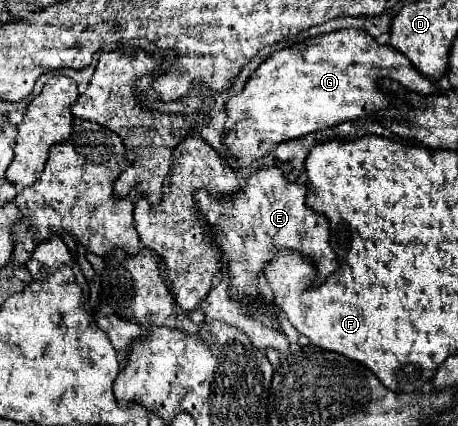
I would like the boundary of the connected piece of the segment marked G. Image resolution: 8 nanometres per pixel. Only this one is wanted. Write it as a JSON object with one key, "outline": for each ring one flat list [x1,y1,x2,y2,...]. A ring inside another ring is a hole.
{"outline":[[355,27,305,39,289,49,271,53,249,77,243,93,227,101,223,139,227,153,233,155,239,165,249,165,271,153,281,141,355,121,387,107,411,109,405,99,381,89,383,79,397,81,407,93,421,97,435,93,435,85,419,75,403,53,391,45,379,45,375,37]]}

